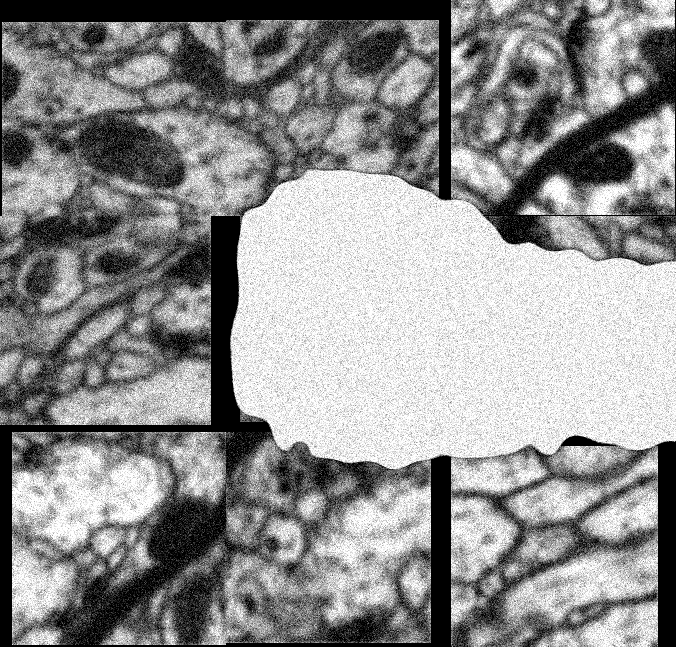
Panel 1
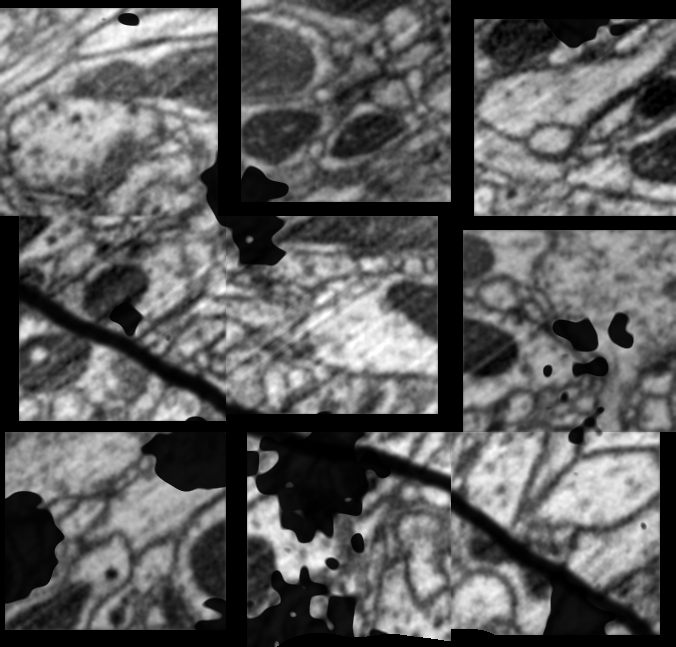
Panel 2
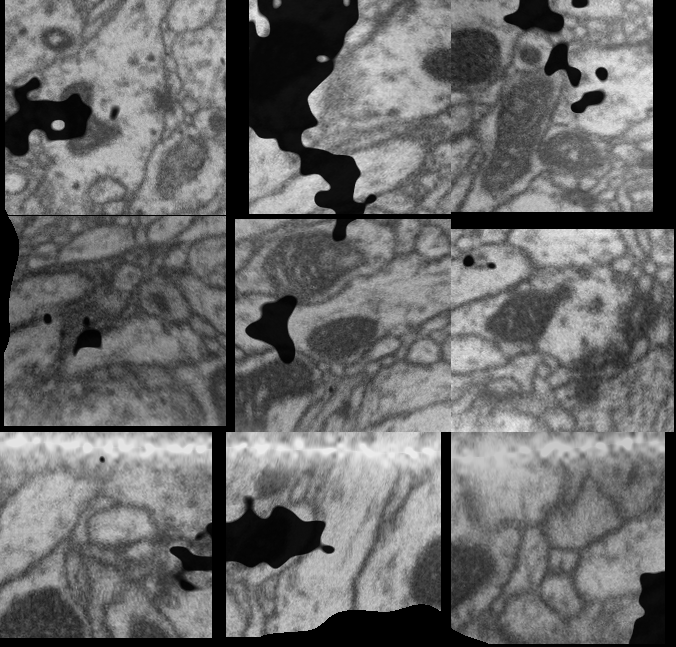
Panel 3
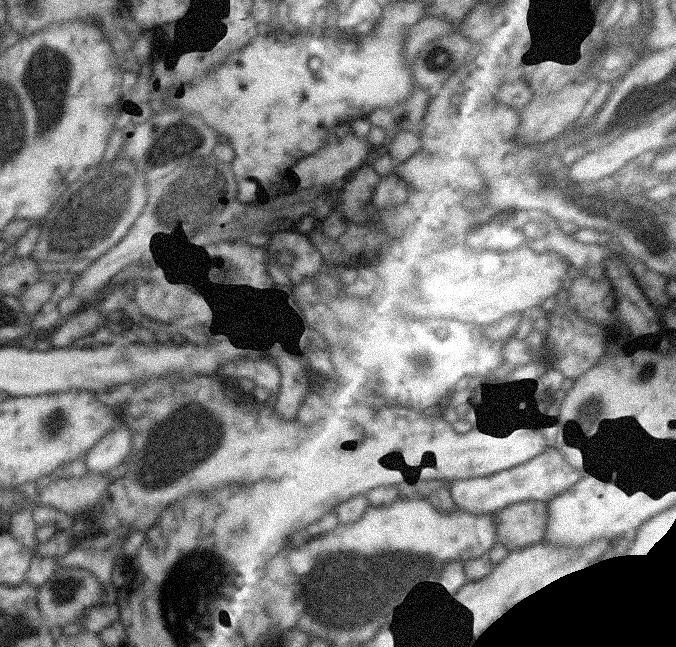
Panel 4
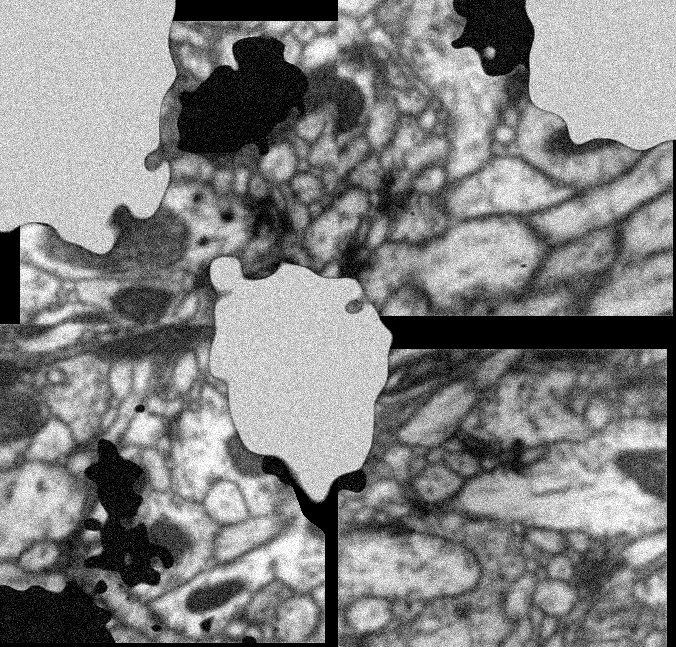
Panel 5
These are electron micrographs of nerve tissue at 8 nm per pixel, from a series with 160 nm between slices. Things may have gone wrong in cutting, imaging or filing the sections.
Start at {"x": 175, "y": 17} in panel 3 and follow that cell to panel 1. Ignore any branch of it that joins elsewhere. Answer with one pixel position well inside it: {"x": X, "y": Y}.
{"x": 137, "y": 73}

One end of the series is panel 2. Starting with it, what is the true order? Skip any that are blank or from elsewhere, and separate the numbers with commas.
2, 5, 1, 4, 3

